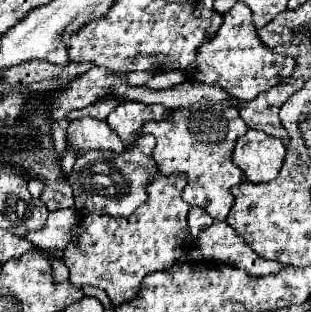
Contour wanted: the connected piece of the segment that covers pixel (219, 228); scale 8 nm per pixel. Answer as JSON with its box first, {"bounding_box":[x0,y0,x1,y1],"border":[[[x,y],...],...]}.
{"bounding_box":[196,221,284,274],"border":[[[214,221],[210,228],[204,228],[196,240],[202,256],[208,260],[220,260],[224,264],[242,268],[248,274],[272,274],[284,268],[278,262],[262,260],[225,221]]]}

